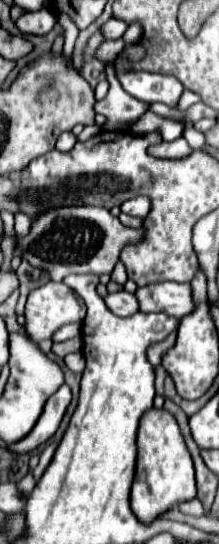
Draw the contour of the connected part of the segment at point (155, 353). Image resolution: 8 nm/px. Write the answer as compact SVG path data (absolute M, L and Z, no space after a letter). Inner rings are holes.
M171 333L165 341L161 341L161 343L157 343L157 345L153 345L151 349L149 349L149 359L153 359L153 363L155 365L161 365L161 357L171 349L175 345L175 333Z

